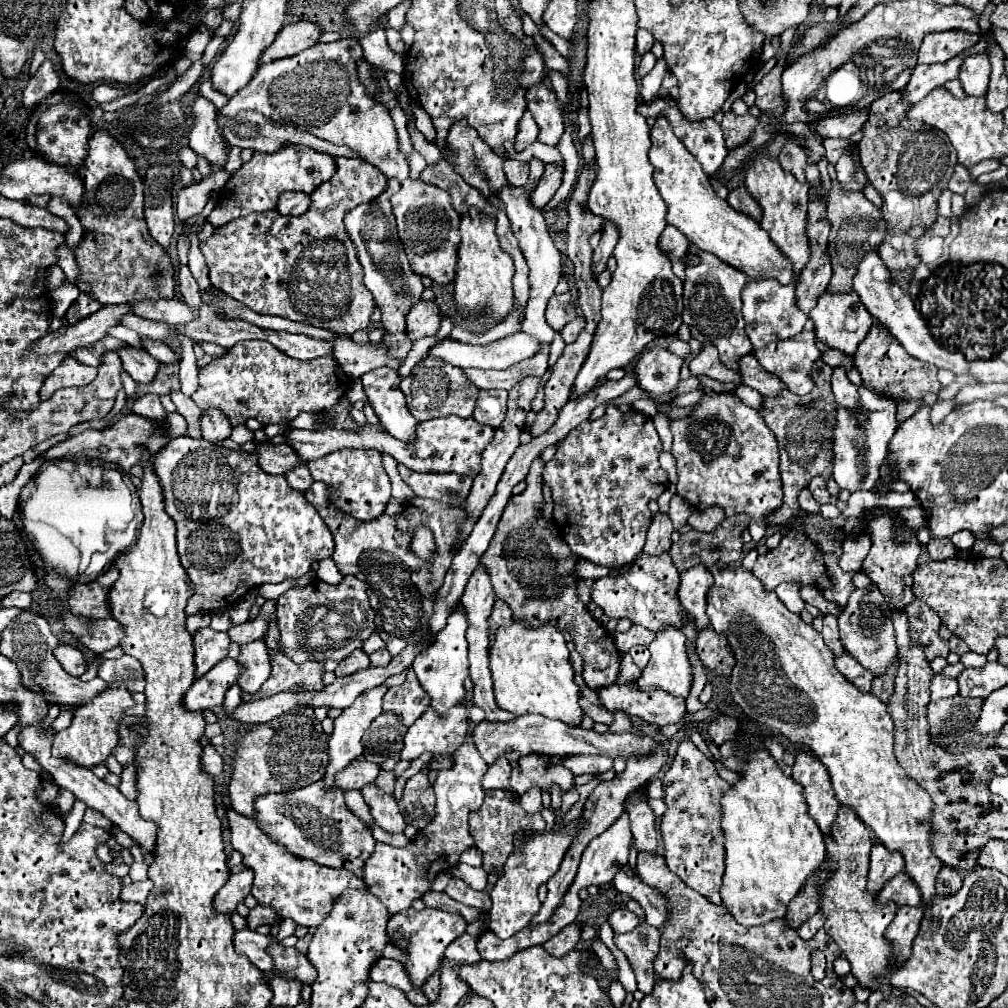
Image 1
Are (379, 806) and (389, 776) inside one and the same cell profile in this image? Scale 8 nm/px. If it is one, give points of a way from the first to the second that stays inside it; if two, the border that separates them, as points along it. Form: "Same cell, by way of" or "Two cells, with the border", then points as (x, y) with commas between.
Two cells, with the border (374, 782), (377, 785), (377, 787), (381, 789), (381, 791), (387, 793), (387, 795), (393, 795)

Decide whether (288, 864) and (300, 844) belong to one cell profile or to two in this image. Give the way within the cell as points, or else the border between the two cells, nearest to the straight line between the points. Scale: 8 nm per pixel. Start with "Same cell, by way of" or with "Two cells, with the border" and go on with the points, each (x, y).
Two cells, with the border (262, 831), (269, 835), (272, 841), (277, 841), (279, 844), (284, 845), (295, 856), (317, 861), (320, 865), (325, 865), (332, 869)

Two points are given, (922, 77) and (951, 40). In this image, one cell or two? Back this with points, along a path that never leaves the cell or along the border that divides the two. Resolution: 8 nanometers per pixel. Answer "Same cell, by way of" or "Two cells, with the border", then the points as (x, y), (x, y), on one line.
Two cells, with the border (917, 64), (946, 63), (952, 57), (962, 53), (963, 50), (969, 49), (978, 43), (982, 35)

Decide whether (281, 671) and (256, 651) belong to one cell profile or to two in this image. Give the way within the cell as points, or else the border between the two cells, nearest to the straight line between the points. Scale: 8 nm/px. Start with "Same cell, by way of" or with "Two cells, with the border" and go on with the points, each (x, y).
Two cells, with the border (243, 692), (249, 693), (250, 695), (255, 695), (260, 692), (262, 685), (268, 680), (268, 677), (270, 677), (270, 673), (272, 672), (270, 656)

